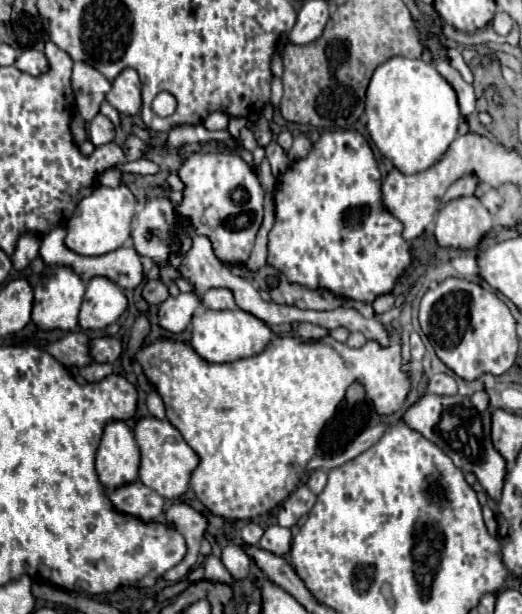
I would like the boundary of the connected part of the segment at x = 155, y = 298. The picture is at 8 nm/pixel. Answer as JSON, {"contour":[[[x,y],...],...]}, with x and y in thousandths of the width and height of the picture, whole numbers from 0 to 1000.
{"contour":[[[284,456],[280,466],[276,466],[276,472],[272,472],[272,482],[276,482],[276,489],[280,489],[284,495],[303,498],[303,495],[310,495],[326,479],[322,479],[322,469],[318,469],[318,463],[314,463],[310,456]]]}

